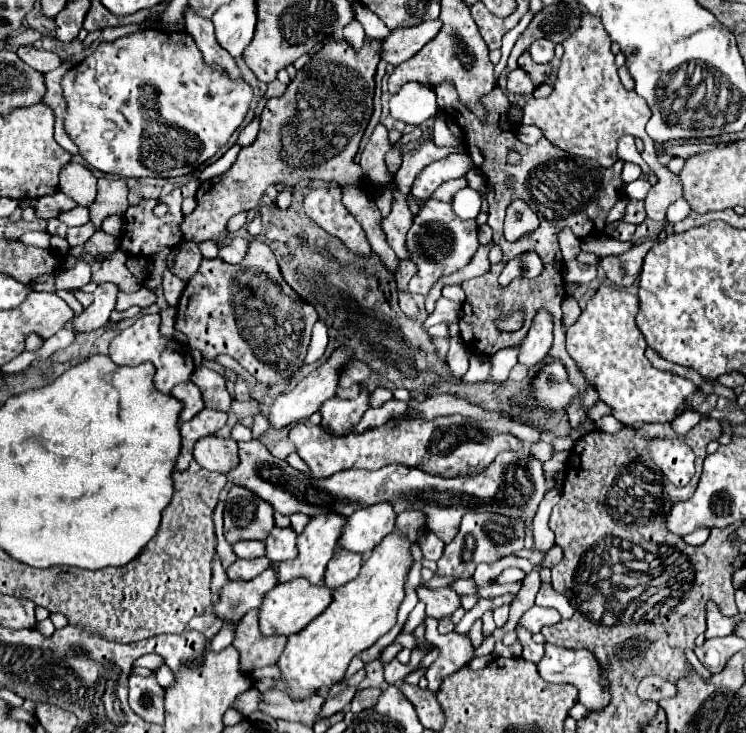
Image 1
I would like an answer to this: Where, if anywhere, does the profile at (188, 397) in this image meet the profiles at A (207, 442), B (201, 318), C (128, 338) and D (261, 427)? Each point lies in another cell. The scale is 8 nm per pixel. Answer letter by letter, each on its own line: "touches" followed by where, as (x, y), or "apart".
A: apart
B: apart
C: touches (177, 384)
D: apart

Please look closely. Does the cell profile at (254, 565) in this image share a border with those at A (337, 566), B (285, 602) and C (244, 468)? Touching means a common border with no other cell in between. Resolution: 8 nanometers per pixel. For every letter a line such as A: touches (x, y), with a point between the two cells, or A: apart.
A: apart
B: apart
C: apart

